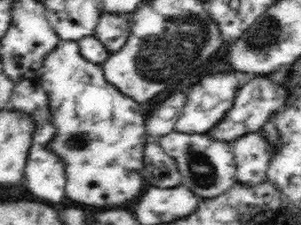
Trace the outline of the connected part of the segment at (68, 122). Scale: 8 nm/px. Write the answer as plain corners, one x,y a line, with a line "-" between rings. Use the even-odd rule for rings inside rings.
60,39
56,43
56,46
44,57
43,65
36,71
33,80
35,84
41,86
41,88
47,92
47,98
49,98
49,110
51,110
51,120
53,120
53,126
55,126
55,137
53,141
49,142
47,148
53,150
53,152
61,158
61,162
65,164
65,175
67,175
67,183
65,183
64,187
65,197
67,197
69,201
75,201
75,203
97,205
97,207
105,207
105,205
125,205
125,203
135,201
135,199
141,195
141,191
143,191
143,179
141,179
141,175
139,175
139,171
143,169
143,161
141,161
141,159
143,159
143,147
145,147
147,141
151,141
151,139
147,139
147,131
145,131
145,127
143,127
145,116
141,113
143,105
127,97
121,90
111,85
111,83
105,79
102,66
83,58
79,51
78,42
71,40

